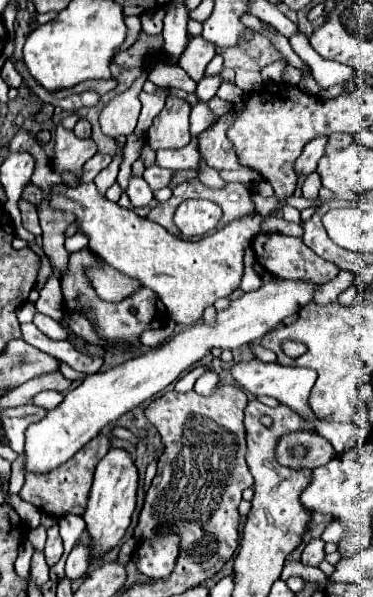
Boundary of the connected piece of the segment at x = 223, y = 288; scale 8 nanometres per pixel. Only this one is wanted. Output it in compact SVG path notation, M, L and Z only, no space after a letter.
M95 183L77 187L53 185L49 195L51 209L75 215L77 231L89 239L93 253L113 269L155 291L167 307L169 317L183 325L197 323L205 307L221 297L229 297L241 285L243 251L259 233L259 213L251 213L201 241L183 241L147 217L139 217L133 209L123 209L115 201L109 201L99 193Z

